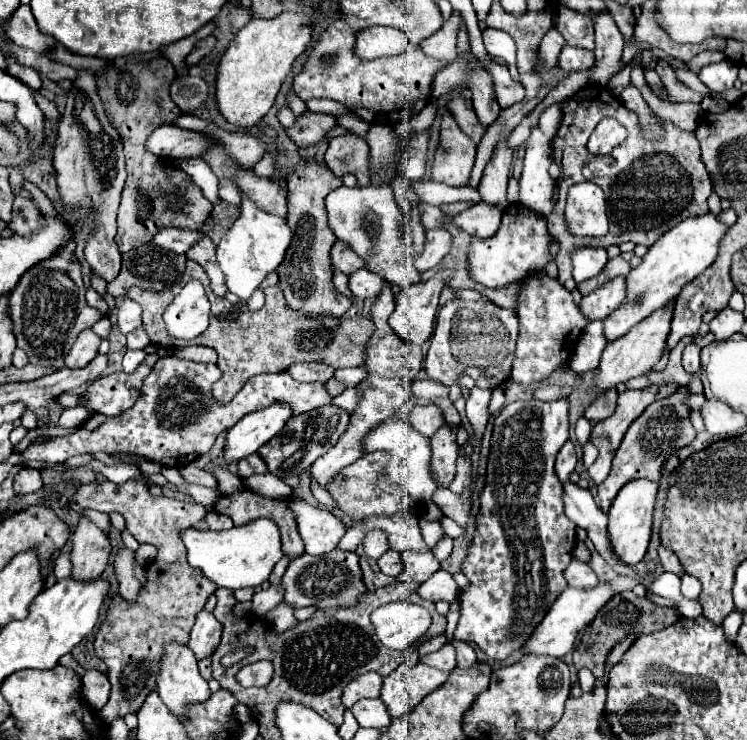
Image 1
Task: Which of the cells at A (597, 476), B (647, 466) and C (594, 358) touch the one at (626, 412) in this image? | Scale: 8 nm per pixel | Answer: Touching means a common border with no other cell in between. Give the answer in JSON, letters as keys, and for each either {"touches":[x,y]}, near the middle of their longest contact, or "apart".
{"A":{"touches":[606,439]},"B":{"touches":[642,413]},"C":"apart"}

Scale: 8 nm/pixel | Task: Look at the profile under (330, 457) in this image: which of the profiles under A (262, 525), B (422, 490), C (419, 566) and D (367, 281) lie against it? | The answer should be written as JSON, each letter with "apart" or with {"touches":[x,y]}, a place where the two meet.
{"A":"apart","B":{"touches":[395,420]},"C":"apart","D":{"touches":[379,290]}}

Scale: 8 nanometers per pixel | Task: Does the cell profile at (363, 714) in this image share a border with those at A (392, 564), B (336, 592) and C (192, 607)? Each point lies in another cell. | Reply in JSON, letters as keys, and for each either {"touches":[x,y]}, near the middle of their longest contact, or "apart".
{"A":"apart","B":"apart","C":"apart"}

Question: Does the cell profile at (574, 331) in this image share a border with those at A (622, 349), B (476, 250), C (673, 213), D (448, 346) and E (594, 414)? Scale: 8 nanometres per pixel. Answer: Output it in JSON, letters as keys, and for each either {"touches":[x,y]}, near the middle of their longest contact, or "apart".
{"A":"apart","B":{"touches":[531,275]},"C":{"touches":[563,285]},"D":{"touches":[515,343]},"E":"apart"}

